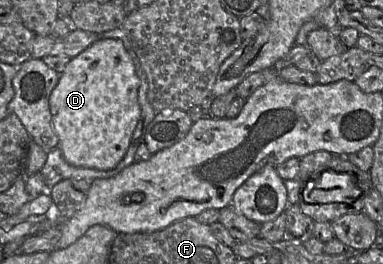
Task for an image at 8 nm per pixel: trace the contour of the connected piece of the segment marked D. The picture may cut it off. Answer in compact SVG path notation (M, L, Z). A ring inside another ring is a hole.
M119 39L98 40L78 56L71 58L49 97L52 127L59 139L58 148L69 164L76 167L111 170L123 160L140 120L138 88L139 78L134 63Z

